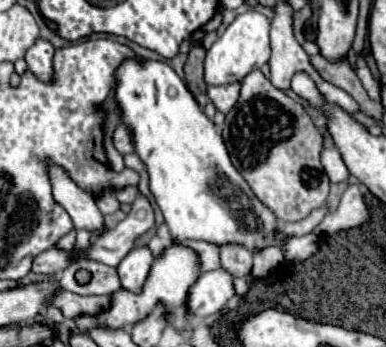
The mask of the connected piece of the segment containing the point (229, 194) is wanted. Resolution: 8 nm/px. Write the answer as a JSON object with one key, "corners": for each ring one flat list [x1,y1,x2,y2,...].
{"corners":[[128,59,116,71,116,99,122,109,124,123,132,129,136,153,144,161,150,175,150,191,156,197,156,203,170,227,174,241,200,239,214,243,218,247,234,243,244,245,248,251,256,253,266,247,280,247,288,261,304,261,318,249,318,237,310,233,310,237,286,237,282,233,282,225,276,215,256,199,250,185,230,163,226,145,218,135,214,123,204,115,198,107,194,95,188,91,186,83,176,75,176,71,164,61,146,61,146,59]]}

